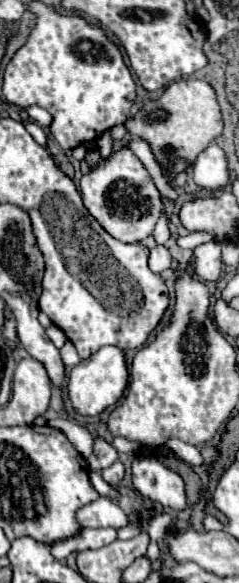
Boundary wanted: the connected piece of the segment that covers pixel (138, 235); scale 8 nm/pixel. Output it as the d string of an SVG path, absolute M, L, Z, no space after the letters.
M97 149L87 151L85 155L91 171L81 177L79 191L87 211L101 223L101 227L123 243L139 243L147 239L165 209L161 193L155 187L153 177L139 161L139 157L127 149L115 149L109 157L101 157Z

